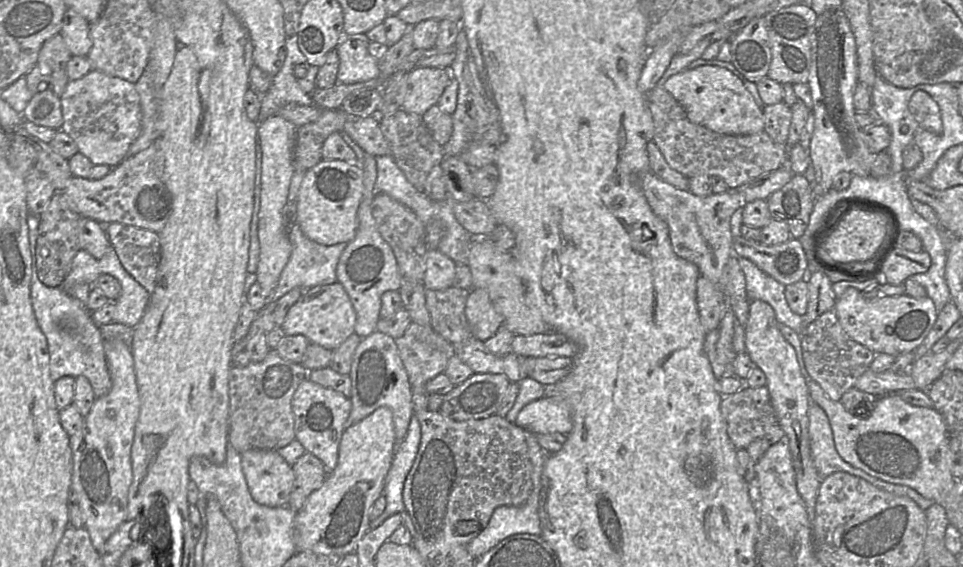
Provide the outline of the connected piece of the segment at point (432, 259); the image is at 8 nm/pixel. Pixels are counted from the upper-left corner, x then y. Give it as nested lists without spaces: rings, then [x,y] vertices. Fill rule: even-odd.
[[[429,250],[423,284],[427,290],[445,290],[453,286],[456,263],[439,250]]]

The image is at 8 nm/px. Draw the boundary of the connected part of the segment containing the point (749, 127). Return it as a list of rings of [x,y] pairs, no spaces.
[[[718,66],[684,69],[669,77],[663,88],[685,111],[690,122],[715,133],[752,135],[764,131],[764,117],[752,95],[732,72]]]

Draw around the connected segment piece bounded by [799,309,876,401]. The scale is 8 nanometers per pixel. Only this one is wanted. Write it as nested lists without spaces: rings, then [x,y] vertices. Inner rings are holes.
[[[834,309],[823,313],[799,334],[804,364],[810,378],[818,383],[833,401],[840,401],[843,394],[854,387],[857,379],[870,368],[876,355],[874,351],[846,334]]]

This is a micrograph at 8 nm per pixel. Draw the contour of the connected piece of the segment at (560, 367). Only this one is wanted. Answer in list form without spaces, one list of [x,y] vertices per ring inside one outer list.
[[[527,357],[523,360],[526,378],[531,378],[542,385],[554,384],[566,377],[573,368],[571,357],[536,358]]]

